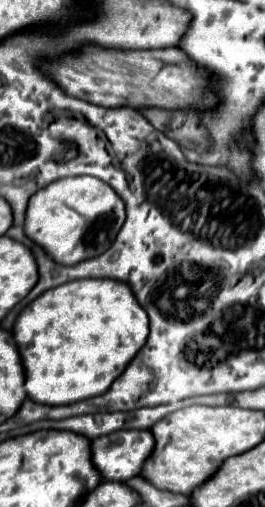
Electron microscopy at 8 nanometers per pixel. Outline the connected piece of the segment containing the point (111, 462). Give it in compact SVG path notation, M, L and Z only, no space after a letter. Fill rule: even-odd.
M117 430L91 440L91 462L103 482L123 482L139 474L153 444L149 430Z

